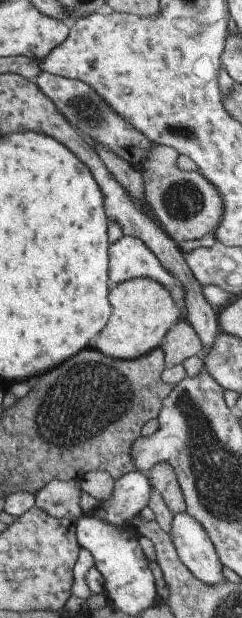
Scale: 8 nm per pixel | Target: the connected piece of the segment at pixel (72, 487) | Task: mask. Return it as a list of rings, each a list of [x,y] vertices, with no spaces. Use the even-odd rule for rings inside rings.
[[[79,479],[53,480],[36,495],[36,506],[54,518],[78,520],[83,515],[82,504],[80,504],[82,490]]]

